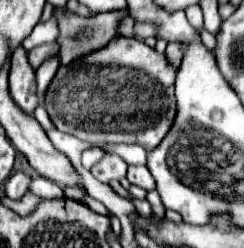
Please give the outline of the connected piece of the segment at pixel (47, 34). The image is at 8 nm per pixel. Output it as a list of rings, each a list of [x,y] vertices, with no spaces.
[[[51,16],[47,22],[39,22],[21,45],[25,50],[29,50],[35,47],[36,43],[55,42],[58,35],[57,20],[55,16]]]

